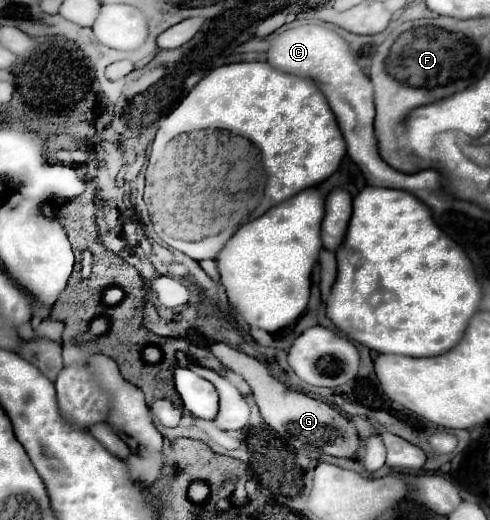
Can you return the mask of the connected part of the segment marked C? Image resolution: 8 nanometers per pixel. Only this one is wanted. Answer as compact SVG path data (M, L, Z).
M304 24L276 34L270 40L270 48L266 52L266 60L270 66L294 74L304 76L316 82L316 86L326 96L334 116L338 118L338 126L342 128L342 136L346 138L348 156L360 166L368 184L384 186L384 188L400 188L404 186L402 172L390 168L378 154L376 138L374 138L374 90L370 80L364 76L354 56L348 50L344 38L340 38L334 30L318 30L324 28L320 24Z

